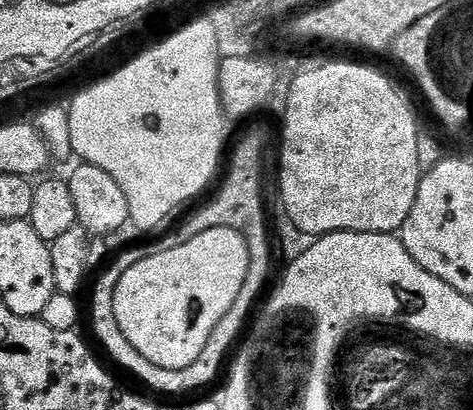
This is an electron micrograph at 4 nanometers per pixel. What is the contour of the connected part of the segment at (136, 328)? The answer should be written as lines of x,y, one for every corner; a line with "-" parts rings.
227,227
203,231
179,247
159,251
135,263
135,267
131,267
131,271
119,279
113,300
115,319
119,319
119,331
123,331
123,335
127,335
127,343
131,343
131,347
135,347
143,359
155,363
155,367
167,367
171,371
191,367
191,363
199,359
203,347
207,347
211,331
219,327
219,319
234,312
241,300
243,283
248,274
249,248
243,234

